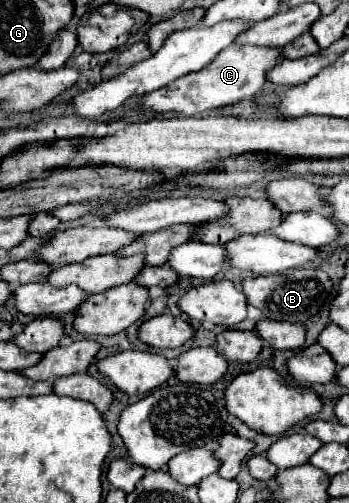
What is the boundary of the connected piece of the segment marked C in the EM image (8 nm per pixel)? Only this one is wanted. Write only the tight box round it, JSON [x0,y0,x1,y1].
[143,44,283,116]

